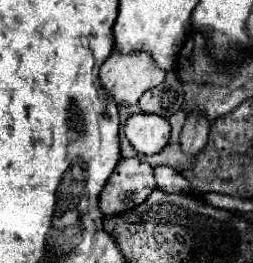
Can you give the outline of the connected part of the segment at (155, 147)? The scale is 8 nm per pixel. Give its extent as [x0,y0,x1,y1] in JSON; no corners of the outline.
[125,114,171,154]

